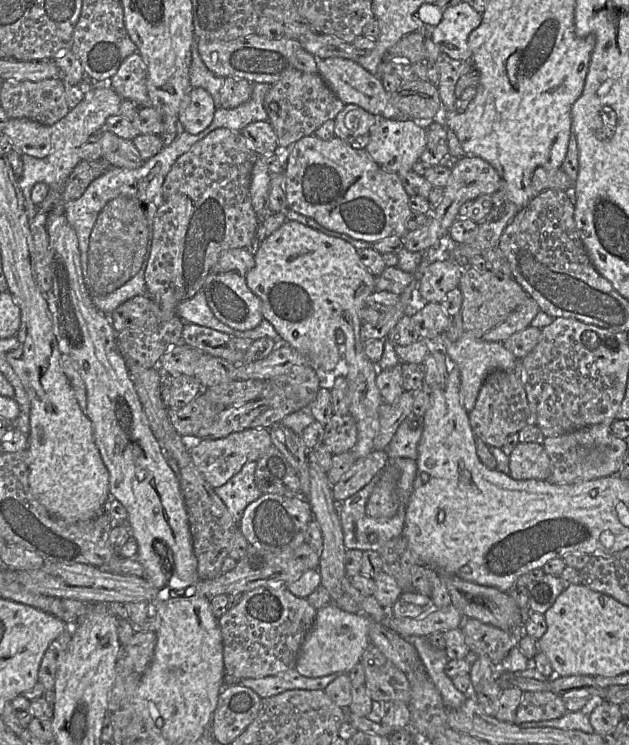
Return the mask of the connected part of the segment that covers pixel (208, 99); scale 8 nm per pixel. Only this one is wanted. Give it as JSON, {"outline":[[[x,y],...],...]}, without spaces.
{"outline":[[[195,87],[190,90],[189,103],[179,116],[184,131],[199,134],[212,122],[216,106],[212,96],[205,89]]]}

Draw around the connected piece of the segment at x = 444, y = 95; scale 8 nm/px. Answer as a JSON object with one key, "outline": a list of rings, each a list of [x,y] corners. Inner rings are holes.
{"outline":[[[426,35],[425,61],[432,61],[439,70],[439,81],[436,85],[445,112],[456,111],[455,87],[458,79],[472,70],[471,61],[459,61],[449,58],[441,49]]]}

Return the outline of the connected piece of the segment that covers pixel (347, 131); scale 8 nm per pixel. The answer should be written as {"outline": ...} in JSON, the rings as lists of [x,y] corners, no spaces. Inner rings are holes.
{"outline":[[[346,104],[334,119],[337,138],[351,144],[357,137],[369,134],[378,117],[354,104]]]}

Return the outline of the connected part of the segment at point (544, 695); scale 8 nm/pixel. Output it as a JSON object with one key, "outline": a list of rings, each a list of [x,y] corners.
{"outline":[[[526,691],[516,712],[515,724],[563,717],[567,713],[562,696],[551,691]]]}

